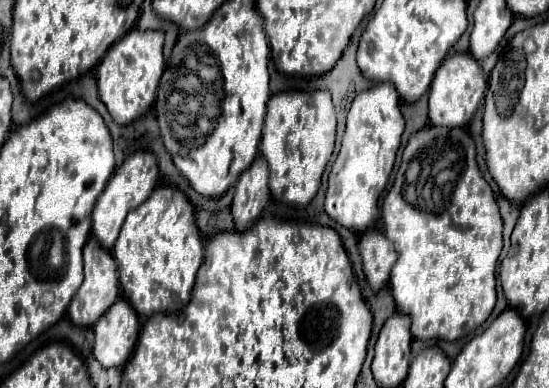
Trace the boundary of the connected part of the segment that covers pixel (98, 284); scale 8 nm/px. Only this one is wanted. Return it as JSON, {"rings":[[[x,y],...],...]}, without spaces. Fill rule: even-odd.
{"rings":[[[90,237],[84,247],[84,283],[80,285],[68,307],[70,321],[78,327],[92,327],[94,321],[98,321],[98,317],[102,317],[102,313],[106,313],[106,309],[114,305],[114,301],[118,299],[118,291],[120,285],[114,257],[106,249],[102,249],[94,237]]]}

